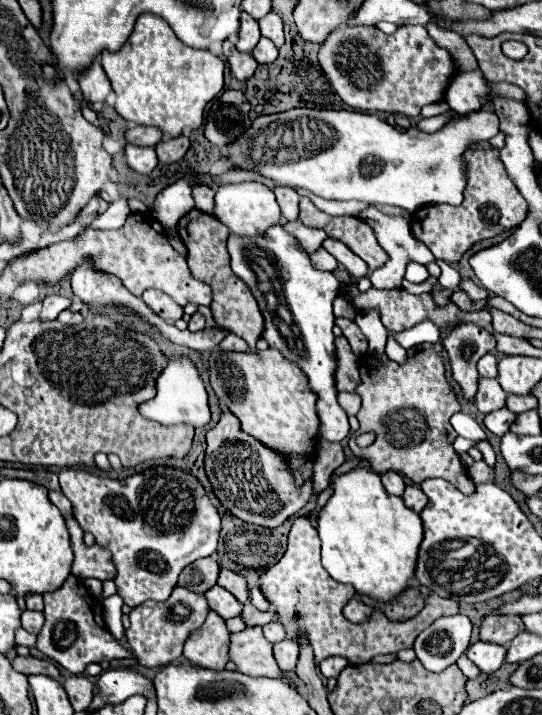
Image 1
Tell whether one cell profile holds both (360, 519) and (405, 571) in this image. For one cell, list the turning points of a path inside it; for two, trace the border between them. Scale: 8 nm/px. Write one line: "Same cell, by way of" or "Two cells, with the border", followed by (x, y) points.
Same cell, by way of (375, 536)

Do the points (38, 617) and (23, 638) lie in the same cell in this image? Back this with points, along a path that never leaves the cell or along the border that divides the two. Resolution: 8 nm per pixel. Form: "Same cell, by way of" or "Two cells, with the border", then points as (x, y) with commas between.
Two cells, with the border (22, 627), (25, 630), (27, 630), (27, 632), (37, 635)

